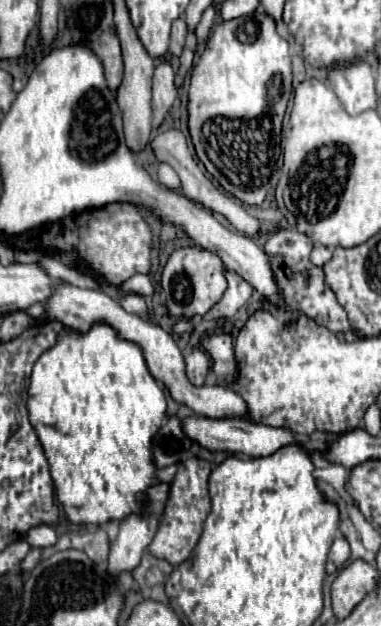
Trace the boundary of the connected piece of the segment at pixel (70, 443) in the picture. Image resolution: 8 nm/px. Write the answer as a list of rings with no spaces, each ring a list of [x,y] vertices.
[[[95,324],[89,332],[61,332],[57,344],[43,352],[33,366],[27,410],[45,448],[57,500],[63,504],[71,524],[103,526],[109,520],[123,520],[145,508],[145,492],[161,482],[153,464],[151,440],[165,418],[165,394],[149,374],[137,344],[119,340],[117,332],[107,324]]]

